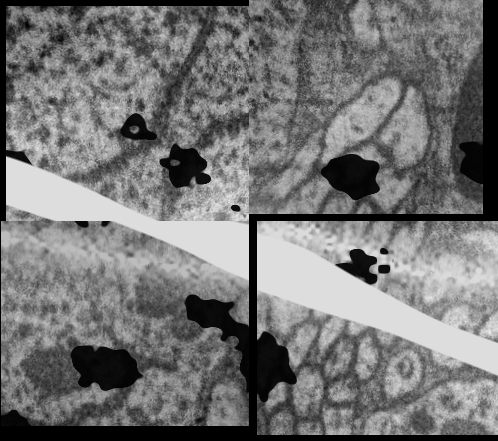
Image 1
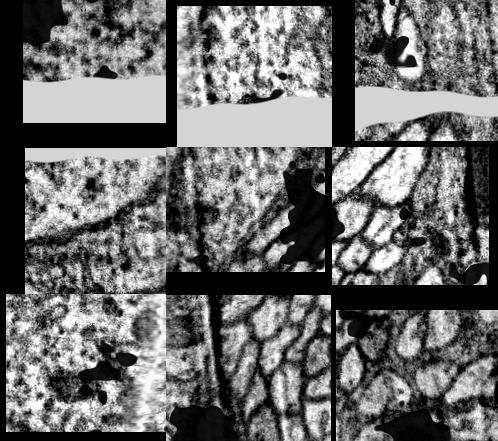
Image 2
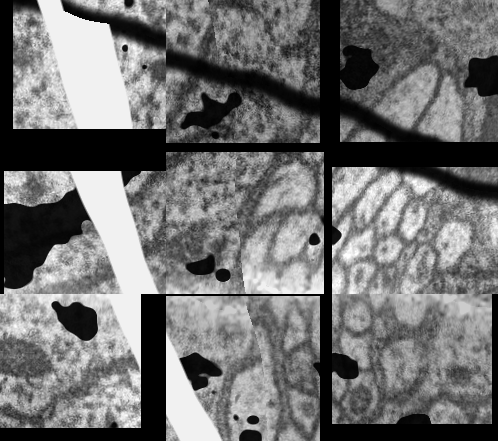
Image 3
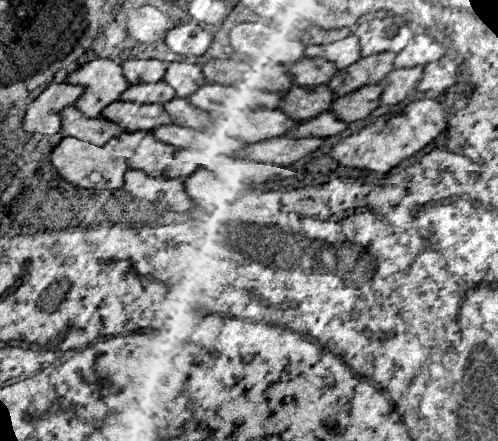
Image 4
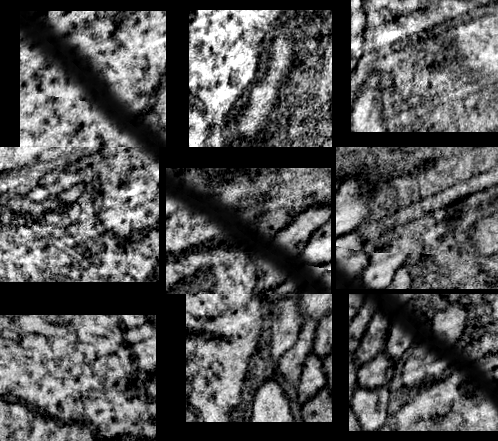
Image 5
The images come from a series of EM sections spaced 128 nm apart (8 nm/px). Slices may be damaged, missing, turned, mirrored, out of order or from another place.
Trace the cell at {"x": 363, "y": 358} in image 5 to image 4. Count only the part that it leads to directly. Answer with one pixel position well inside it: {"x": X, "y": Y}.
{"x": 277, "y": 78}

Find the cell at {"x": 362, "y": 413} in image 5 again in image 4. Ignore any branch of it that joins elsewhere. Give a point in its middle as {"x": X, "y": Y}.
{"x": 343, "y": 52}

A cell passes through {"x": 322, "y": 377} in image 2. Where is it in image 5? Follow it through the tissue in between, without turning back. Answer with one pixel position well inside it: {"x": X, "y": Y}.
{"x": 378, "y": 373}

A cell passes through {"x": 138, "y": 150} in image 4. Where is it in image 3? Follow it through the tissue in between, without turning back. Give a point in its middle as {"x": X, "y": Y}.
{"x": 340, "y": 193}

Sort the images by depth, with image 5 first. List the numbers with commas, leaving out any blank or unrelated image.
5, 2, 1, 3, 4

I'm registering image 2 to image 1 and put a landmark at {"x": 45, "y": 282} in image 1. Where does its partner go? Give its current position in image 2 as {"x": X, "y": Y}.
{"x": 46, "y": 307}

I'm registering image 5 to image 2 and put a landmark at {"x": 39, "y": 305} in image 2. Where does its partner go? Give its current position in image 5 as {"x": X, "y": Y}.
{"x": 61, "y": 257}

